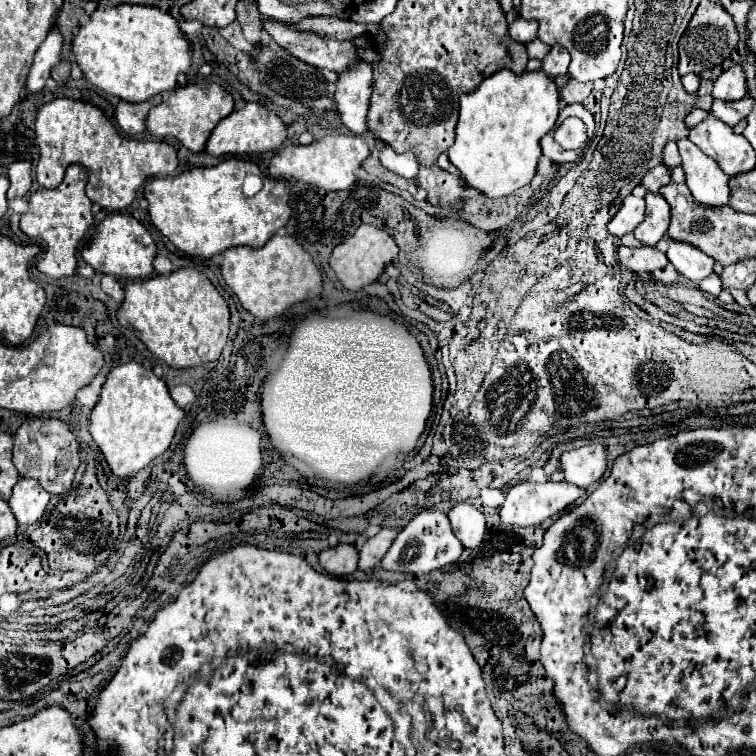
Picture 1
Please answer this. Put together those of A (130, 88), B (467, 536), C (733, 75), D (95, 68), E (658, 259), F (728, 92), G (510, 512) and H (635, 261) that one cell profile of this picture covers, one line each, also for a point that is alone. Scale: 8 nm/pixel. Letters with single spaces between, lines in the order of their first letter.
A D
B
C F
E H
G

